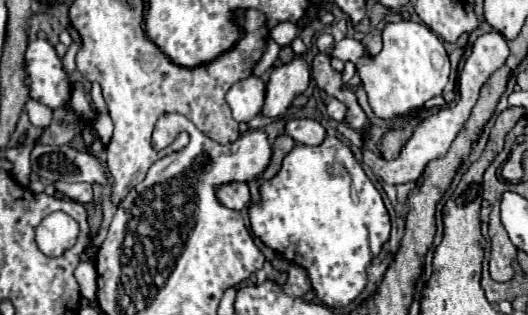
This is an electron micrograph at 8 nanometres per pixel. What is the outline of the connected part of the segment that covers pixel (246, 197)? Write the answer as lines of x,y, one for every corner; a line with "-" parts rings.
228,183
218,189
218,197
226,207
236,211
242,211
252,203
252,195
246,183

